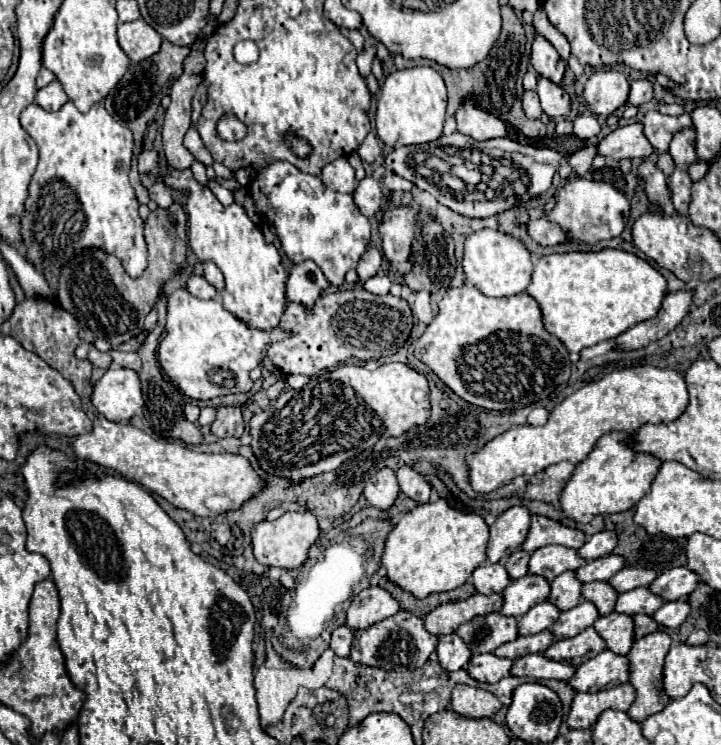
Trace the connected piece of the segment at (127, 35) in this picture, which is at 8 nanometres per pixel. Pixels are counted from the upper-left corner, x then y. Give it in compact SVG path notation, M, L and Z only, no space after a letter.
M140 18L118 24L118 42L132 62L140 62L160 50L162 38L150 24L144 24L144 20Z

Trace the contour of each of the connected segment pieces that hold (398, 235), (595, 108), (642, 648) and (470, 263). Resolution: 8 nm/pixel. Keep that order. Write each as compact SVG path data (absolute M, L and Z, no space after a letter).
M410 206L392 208L386 212L384 222L378 226L380 238L382 238L382 250L392 262L392 270L398 274L404 274L412 268L408 262L410 246L414 236L420 232L420 226L414 220L416 212Z
M616 70L594 72L582 90L582 104L596 116L610 116L628 100L628 78Z
M652 632L632 644L628 652L628 666L630 666L630 684L636 690L636 700L628 710L628 716L636 722L644 722L648 716L660 712L664 708L664 692L662 692L662 664L664 656L670 648L670 636L666 632Z
M480 230L468 236L464 242L462 272L466 282L476 286L484 296L512 296L524 292L530 284L532 262L528 250L512 236L506 236L496 230Z

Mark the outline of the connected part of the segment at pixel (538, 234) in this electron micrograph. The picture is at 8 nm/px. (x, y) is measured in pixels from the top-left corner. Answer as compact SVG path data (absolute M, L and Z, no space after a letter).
M538 218L538 220L532 220L528 222L528 236L538 242L540 246L556 246L556 244L562 244L566 242L566 234L552 222L544 220L544 218Z

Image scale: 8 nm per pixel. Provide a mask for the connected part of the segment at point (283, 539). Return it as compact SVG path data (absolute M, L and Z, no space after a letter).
M286 512L274 522L262 520L252 530L252 550L260 564L264 566L276 566L284 570L298 568L306 562L310 546L318 540L320 528L316 522L316 516L312 512Z

